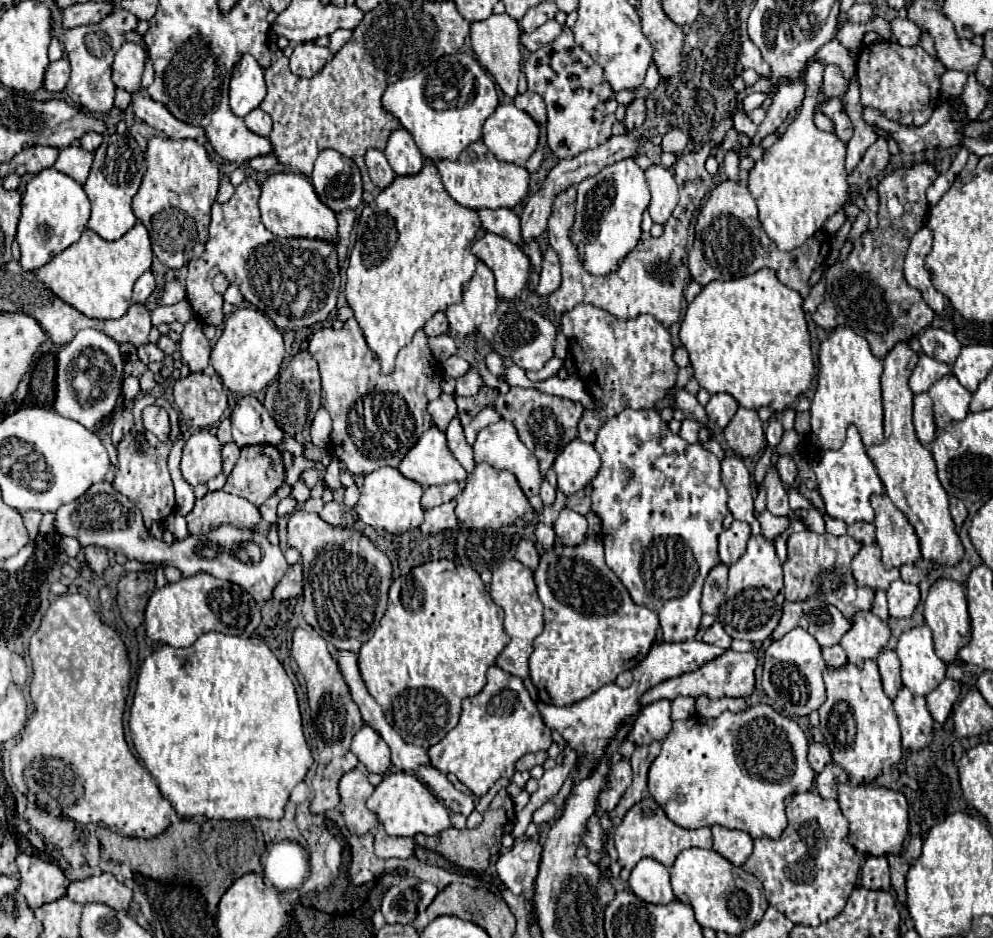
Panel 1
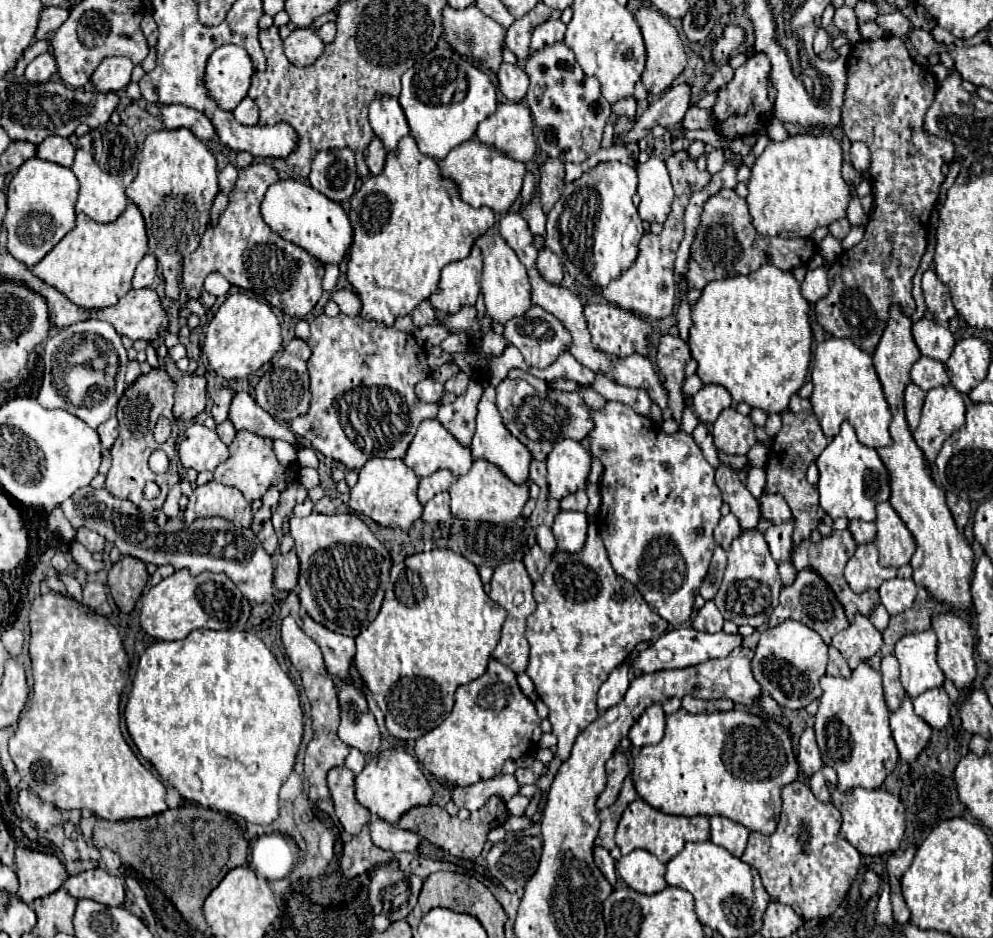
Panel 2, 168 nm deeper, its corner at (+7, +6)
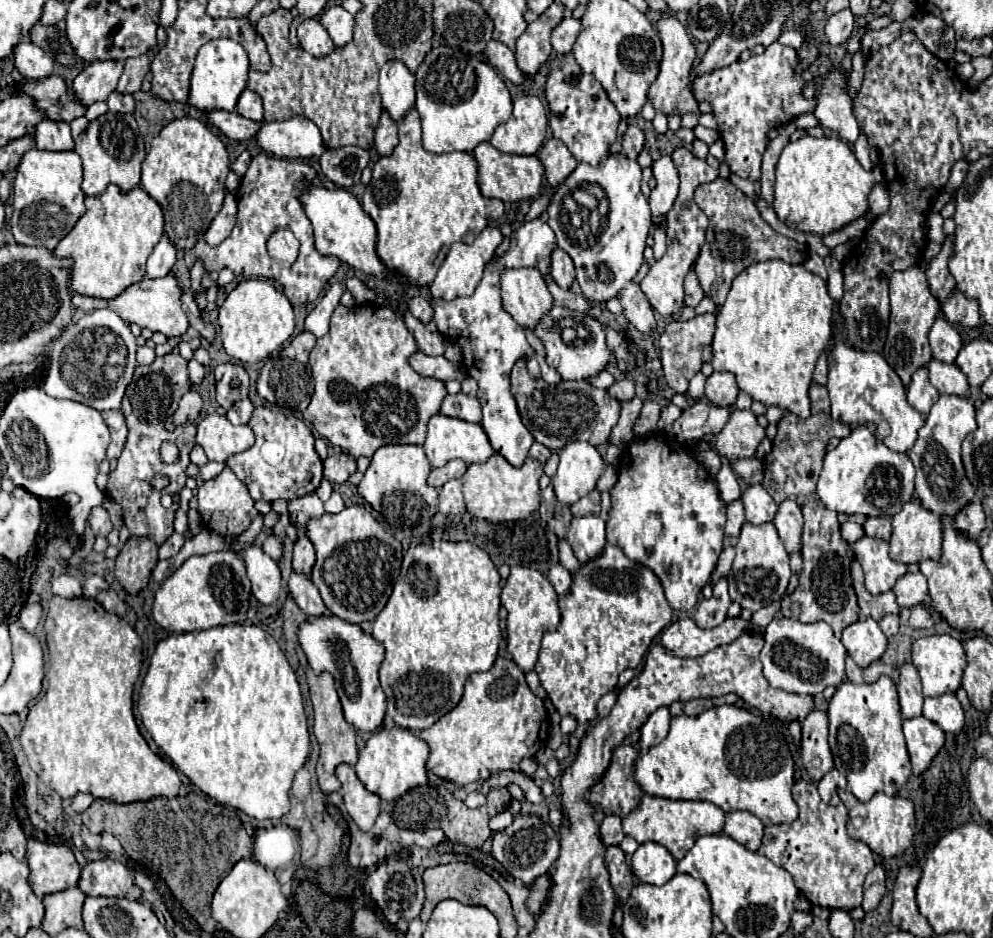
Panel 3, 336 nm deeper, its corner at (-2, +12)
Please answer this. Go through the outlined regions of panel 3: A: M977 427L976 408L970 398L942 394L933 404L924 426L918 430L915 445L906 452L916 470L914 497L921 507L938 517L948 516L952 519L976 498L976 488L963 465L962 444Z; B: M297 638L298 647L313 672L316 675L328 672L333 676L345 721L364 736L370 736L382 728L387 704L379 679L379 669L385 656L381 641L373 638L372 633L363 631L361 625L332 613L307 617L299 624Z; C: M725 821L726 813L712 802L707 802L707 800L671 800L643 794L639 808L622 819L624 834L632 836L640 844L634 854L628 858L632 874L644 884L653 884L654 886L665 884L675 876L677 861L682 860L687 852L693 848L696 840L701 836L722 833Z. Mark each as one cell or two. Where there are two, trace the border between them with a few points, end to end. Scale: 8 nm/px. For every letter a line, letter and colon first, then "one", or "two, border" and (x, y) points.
A: one
B: one
C: two, border (640, 844), (644, 841), (656, 841), (676, 861)

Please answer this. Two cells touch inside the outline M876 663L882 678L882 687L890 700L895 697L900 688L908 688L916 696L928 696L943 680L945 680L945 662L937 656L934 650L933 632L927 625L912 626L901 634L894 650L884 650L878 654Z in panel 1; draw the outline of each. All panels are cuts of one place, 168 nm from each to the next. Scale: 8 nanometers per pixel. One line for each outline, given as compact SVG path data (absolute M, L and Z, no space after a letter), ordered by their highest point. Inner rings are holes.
M927 625L903 632L894 652L901 663L903 687L916 696L928 696L945 680L947 666L934 650L933 632Z
M884 650L878 654L876 663L882 678L882 687L890 700L895 697L903 687L901 678L901 663L894 650Z

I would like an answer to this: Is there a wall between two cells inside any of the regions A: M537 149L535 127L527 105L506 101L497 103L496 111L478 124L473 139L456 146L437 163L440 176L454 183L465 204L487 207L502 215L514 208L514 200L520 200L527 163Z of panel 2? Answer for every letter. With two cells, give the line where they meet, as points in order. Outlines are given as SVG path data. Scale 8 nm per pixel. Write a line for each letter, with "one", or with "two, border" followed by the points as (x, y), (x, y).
A: two, border (474, 138), (500, 150), (526, 163)

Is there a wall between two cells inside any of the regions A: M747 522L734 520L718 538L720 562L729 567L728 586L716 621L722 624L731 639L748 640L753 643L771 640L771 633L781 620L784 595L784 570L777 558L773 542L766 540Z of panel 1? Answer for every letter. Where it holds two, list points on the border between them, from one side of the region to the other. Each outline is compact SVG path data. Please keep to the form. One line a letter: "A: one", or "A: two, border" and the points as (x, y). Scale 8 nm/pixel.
A: two, border (753, 532), (748, 537), (742, 554), (728, 566)

